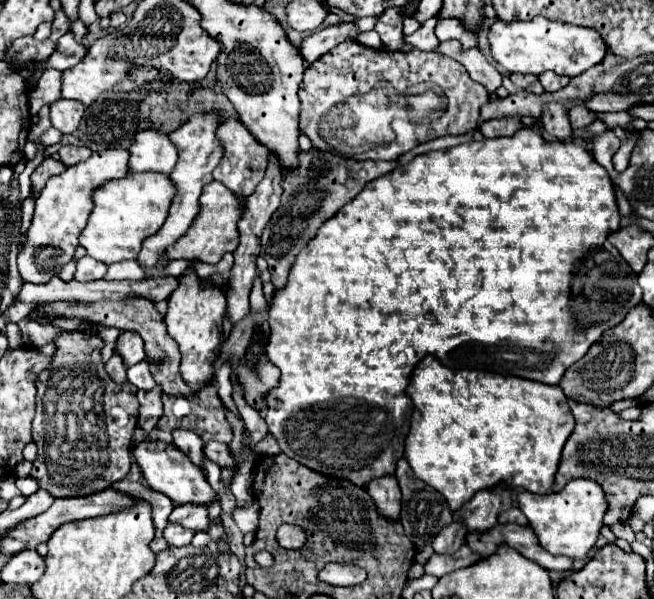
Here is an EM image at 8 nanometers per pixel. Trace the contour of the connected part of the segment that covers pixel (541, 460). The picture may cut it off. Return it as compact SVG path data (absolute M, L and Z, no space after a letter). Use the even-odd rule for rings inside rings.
M435 356L423 358L407 388L413 400L411 430L405 440L405 458L431 488L439 490L451 512L459 510L479 490L497 486L525 488L535 494L549 494L555 482L561 450L575 426L567 396L559 386L547 386L517 376L483 376L477 370L451 370Z

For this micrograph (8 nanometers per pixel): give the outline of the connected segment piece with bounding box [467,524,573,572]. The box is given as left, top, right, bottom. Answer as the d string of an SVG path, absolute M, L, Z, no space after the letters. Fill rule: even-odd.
M497 524L495 528L487 530L485 534L477 534L477 532L467 534L467 544L475 546L475 550L479 550L479 554L483 554L483 556L491 556L491 554L495 554L497 546L507 544L507 546L515 548L519 554L523 554L525 558L539 562L547 570L563 572L563 570L573 568L571 558L559 558L559 556L553 556L547 550L543 550L539 546L539 538L535 536L531 526Z

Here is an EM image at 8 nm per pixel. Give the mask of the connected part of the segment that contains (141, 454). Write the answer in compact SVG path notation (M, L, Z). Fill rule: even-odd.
M151 440L151 442L141 442L135 446L133 456L137 464L141 466L141 472L147 480L147 484L165 496L169 496L175 504L211 504L217 494L209 486L205 472L195 466L175 444L167 444L161 440Z

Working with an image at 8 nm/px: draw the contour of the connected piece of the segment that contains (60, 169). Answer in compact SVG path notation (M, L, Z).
M43 158L43 162L33 170L31 174L31 190L33 192L41 192L45 182L51 178L51 176L57 176L57 174L63 174L67 170L67 166L61 162L61 160L53 160L53 158Z

